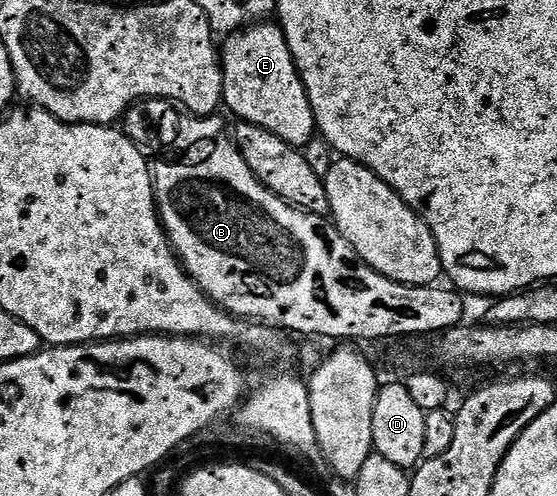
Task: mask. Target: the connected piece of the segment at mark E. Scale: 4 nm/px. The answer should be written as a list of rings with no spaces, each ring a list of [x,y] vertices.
[[[252,22],[223,37],[220,53],[220,68],[224,71],[224,98],[223,107],[229,108],[237,117],[237,121],[254,126],[262,126],[262,130],[270,130],[282,142],[290,146],[303,149],[304,144],[317,135],[318,129],[314,110],[310,106],[310,98],[306,94],[306,86],[296,69],[294,58],[290,54],[290,46],[284,37],[284,31],[279,23],[264,24],[268,22]]]

